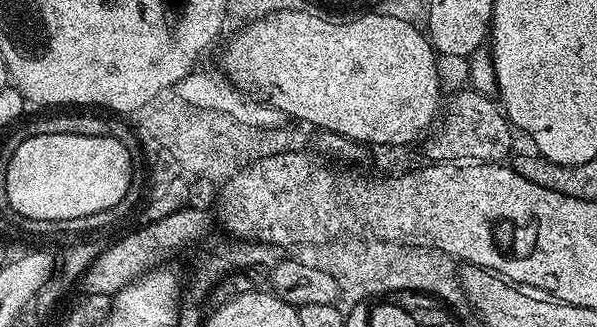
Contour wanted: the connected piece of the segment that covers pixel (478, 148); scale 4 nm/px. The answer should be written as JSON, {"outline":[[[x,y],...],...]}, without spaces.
{"outline":[[[473,89],[465,90],[458,91],[451,99],[449,96],[445,100],[440,122],[425,136],[427,160],[439,163],[451,161],[502,163],[505,155],[511,154],[510,146],[514,143],[515,132],[512,130],[510,120],[489,94]]]}

